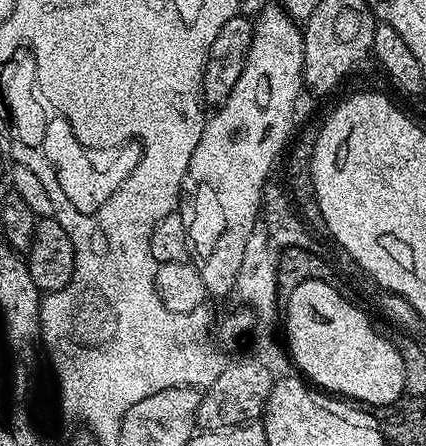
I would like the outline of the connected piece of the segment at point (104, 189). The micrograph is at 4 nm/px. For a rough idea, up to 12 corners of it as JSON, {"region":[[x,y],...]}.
{"region":[[60,114],[40,152],[68,204],[88,216],[113,198],[142,156],[128,146],[116,166],[92,168]]}

